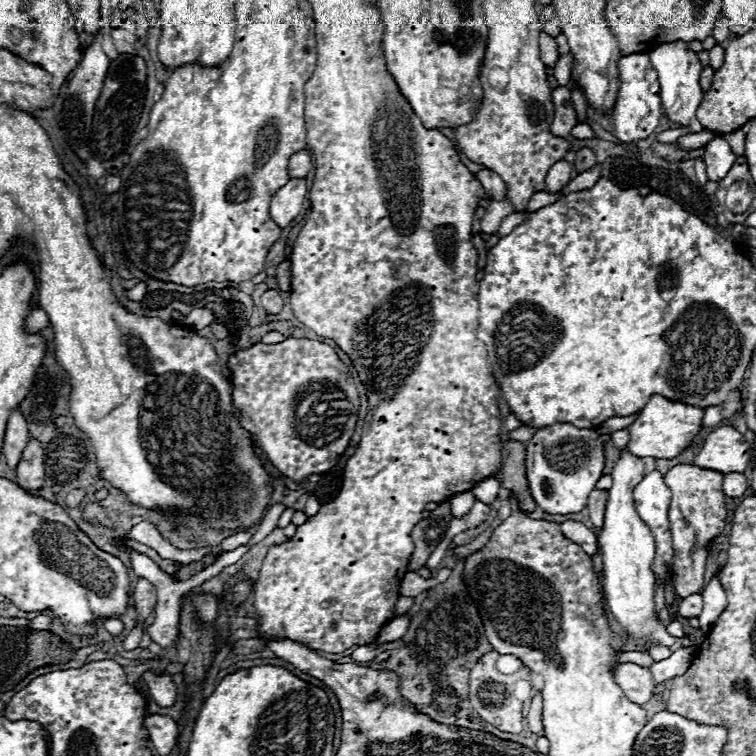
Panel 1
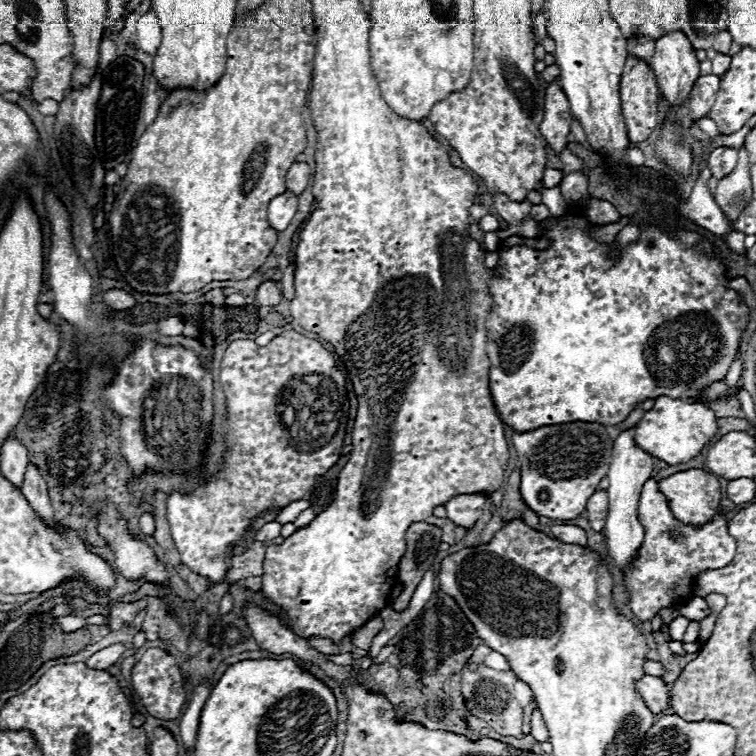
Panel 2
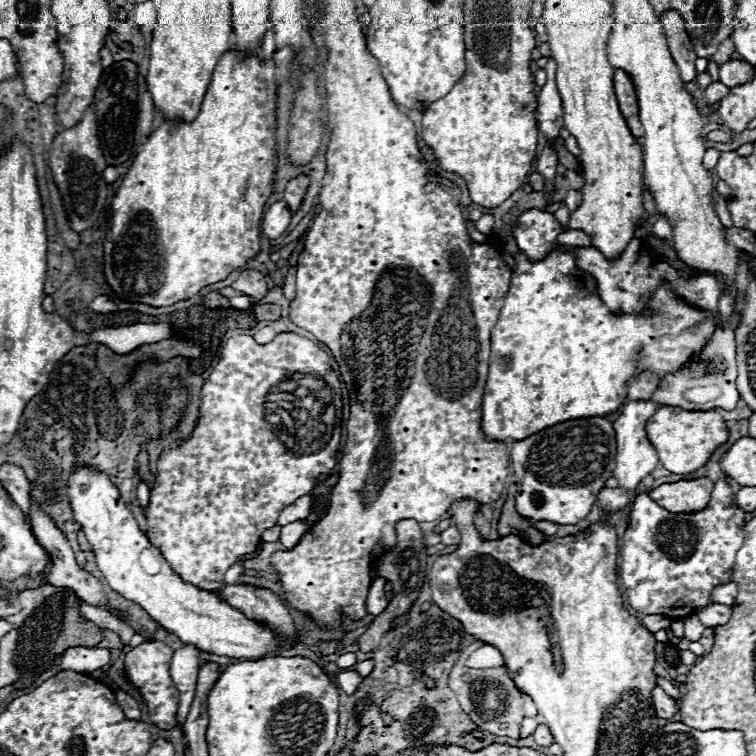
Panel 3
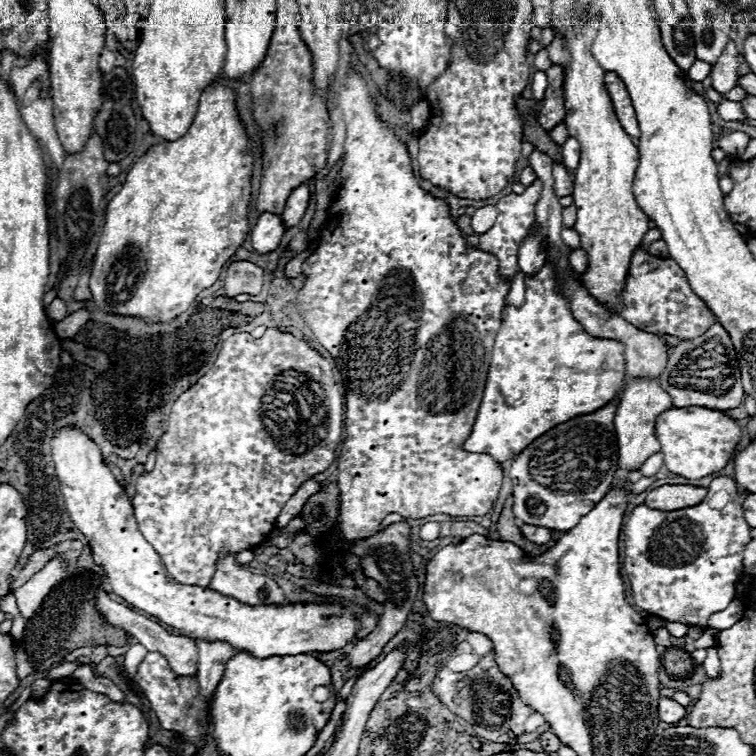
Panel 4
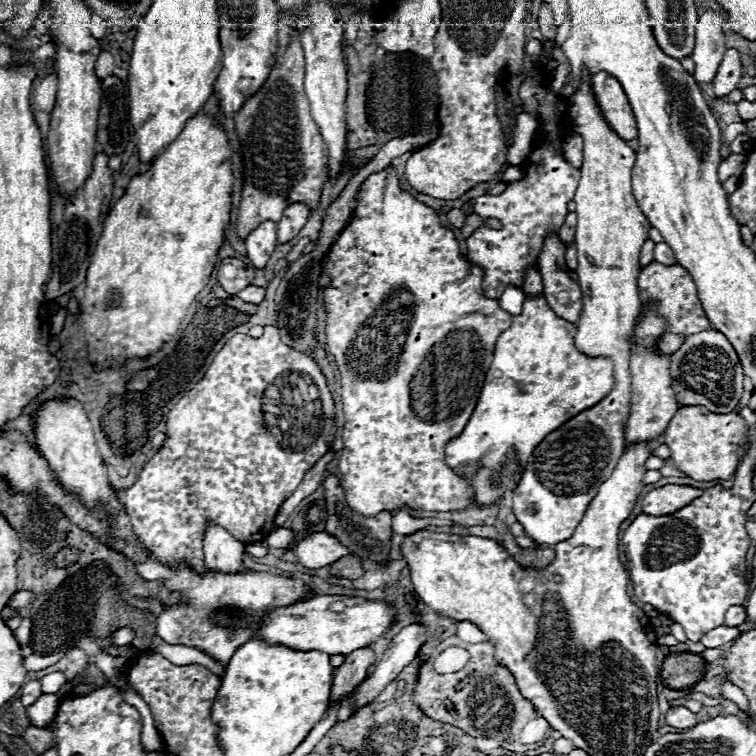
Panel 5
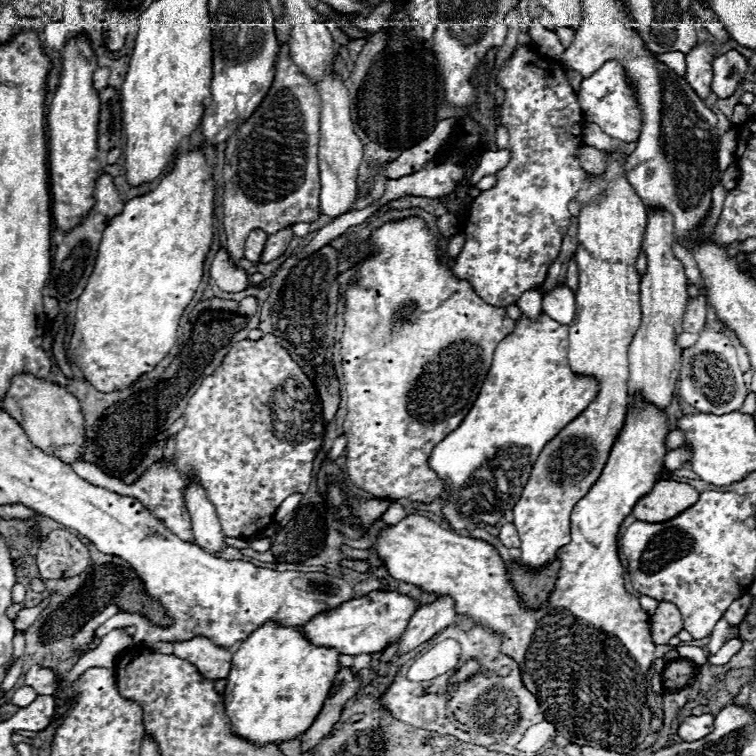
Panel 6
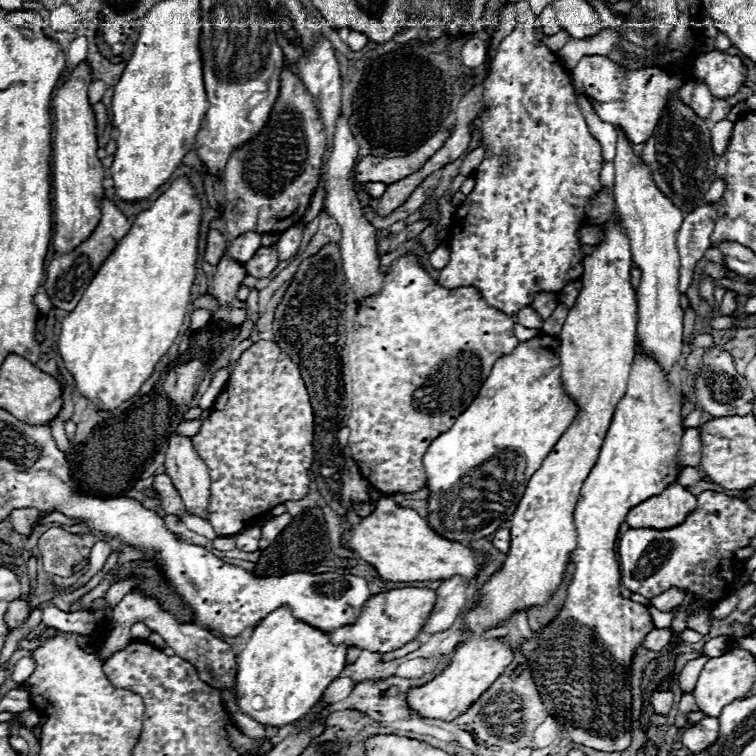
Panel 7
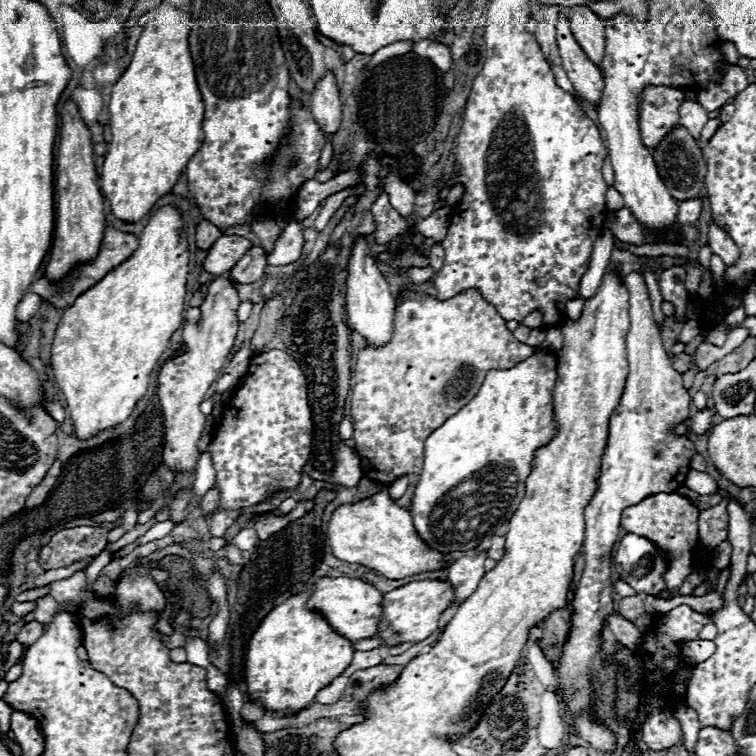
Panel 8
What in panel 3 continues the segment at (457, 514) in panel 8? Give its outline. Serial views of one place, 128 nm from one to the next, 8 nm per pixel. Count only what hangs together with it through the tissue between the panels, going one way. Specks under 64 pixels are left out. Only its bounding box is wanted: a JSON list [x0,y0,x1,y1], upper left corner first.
[482,250,720,444]

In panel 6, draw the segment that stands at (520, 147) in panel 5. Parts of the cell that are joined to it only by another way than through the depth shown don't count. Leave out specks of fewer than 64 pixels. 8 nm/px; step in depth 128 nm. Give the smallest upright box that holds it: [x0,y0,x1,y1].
[466,150,510,184]

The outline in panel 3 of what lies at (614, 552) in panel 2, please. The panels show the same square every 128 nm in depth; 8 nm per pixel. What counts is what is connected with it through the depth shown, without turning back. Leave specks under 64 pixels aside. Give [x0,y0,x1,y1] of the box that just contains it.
[614,400,660,488]

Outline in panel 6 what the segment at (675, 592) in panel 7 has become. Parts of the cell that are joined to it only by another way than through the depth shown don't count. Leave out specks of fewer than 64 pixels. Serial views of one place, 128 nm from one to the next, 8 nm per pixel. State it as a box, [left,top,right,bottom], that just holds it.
[652,602,682,644]

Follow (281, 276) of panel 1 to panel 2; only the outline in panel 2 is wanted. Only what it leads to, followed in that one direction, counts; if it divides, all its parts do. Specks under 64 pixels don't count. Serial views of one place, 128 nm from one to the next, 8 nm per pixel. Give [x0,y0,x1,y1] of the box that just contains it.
[282,264,296,300]

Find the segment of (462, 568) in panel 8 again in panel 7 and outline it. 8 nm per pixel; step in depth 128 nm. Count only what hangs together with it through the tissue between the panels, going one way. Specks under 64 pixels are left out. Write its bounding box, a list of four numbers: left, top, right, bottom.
[424,574,468,634]

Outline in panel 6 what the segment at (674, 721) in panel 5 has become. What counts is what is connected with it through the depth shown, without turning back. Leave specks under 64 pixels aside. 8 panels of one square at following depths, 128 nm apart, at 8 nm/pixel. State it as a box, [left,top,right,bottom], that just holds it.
[678,714,714,740]

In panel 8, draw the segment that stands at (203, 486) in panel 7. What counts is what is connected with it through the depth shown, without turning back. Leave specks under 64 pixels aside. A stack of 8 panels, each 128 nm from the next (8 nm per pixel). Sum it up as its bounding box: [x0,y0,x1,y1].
[158,276,240,474]

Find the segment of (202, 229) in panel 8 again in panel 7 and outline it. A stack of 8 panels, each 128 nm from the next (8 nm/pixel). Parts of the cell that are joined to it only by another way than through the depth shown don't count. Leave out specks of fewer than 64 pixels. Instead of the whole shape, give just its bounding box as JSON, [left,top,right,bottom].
[204,228,226,264]

